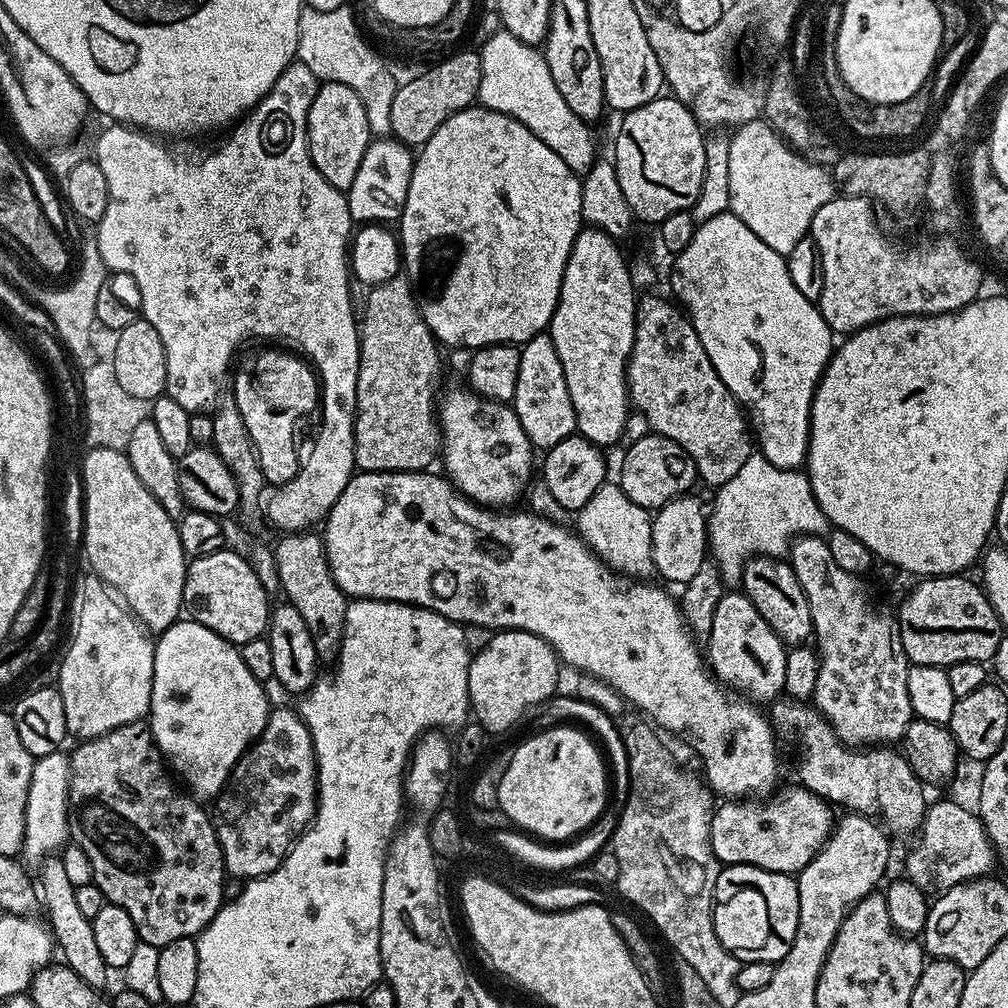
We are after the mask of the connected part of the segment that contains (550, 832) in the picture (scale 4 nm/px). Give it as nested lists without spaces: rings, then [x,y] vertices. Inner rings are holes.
[[[576,726],[545,727],[543,730],[540,730],[537,736],[532,736],[529,740],[522,741],[521,744],[513,750],[512,754],[510,753],[507,759],[508,765],[505,766],[505,772],[500,778],[500,785],[496,788],[494,800],[496,804],[500,803],[501,810],[516,823],[513,825],[515,825],[517,829],[523,830],[525,833],[531,834],[533,837],[539,838],[544,842],[568,842],[579,836],[581,832],[591,828],[597,818],[605,812],[607,804],[604,803],[609,803],[610,800],[610,776],[606,771],[606,760],[602,755],[601,749],[598,747],[597,741],[593,739],[587,731],[581,730]]]

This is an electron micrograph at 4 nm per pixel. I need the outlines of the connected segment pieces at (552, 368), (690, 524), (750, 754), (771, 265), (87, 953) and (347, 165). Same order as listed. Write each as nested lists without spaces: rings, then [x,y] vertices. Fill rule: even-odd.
[[[547,334],[535,336],[520,348],[518,390],[510,404],[515,408],[518,422],[522,422],[522,430],[526,430],[526,438],[532,443],[533,449],[547,450],[576,432],[576,415],[570,402],[570,390],[566,390],[566,374],[562,374],[562,362],[558,362],[558,350],[554,350],[551,336]]]
[[[693,495],[677,497],[655,511],[651,528],[653,569],[666,580],[686,585],[707,559],[707,515]]]
[[[425,470],[423,472],[361,472],[357,471],[351,478],[350,482],[346,486],[346,490],[342,490],[342,494],[338,494],[338,502],[334,502],[334,506],[328,511],[328,515],[324,517],[322,521],[322,535],[324,537],[324,553],[328,559],[328,569],[330,574],[334,578],[334,582],[338,582],[340,589],[344,591],[345,596],[351,598],[352,600],[389,600],[390,602],[402,602],[403,604],[416,604],[419,608],[428,608],[431,612],[437,612],[442,614],[447,620],[453,620],[455,624],[461,626],[469,626],[468,624],[473,624],[476,628],[492,628],[488,630],[515,630],[517,632],[529,632],[535,636],[540,636],[544,639],[547,644],[552,645],[552,649],[556,651],[557,657],[565,665],[568,664],[572,668],[577,668],[577,673],[583,674],[585,676],[593,676],[595,680],[601,680],[606,682],[611,688],[614,689],[625,701],[628,700],[637,708],[637,713],[643,714],[657,729],[663,730],[665,728],[668,732],[673,732],[676,736],[685,736],[702,755],[708,759],[708,776],[706,775],[706,783],[709,788],[712,789],[713,793],[720,798],[748,798],[753,794],[752,792],[764,792],[763,794],[768,794],[777,787],[776,784],[776,752],[772,749],[772,736],[774,737],[774,729],[770,723],[769,717],[764,716],[759,712],[757,705],[753,703],[749,697],[735,691],[728,690],[726,691],[725,685],[721,684],[719,680],[716,679],[715,675],[706,667],[705,657],[702,655],[702,648],[700,648],[696,643],[698,643],[697,637],[694,635],[691,628],[688,627],[688,623],[685,620],[685,616],[681,612],[681,605],[678,603],[677,597],[671,596],[664,588],[659,588],[656,584],[648,584],[652,582],[631,582],[629,579],[623,578],[617,573],[613,572],[607,564],[601,562],[601,560],[596,557],[591,550],[589,550],[588,545],[584,543],[584,540],[579,534],[577,534],[571,527],[565,526],[563,524],[556,524],[553,520],[547,520],[541,516],[536,515],[535,512],[531,510],[523,510],[524,512],[512,512],[516,510],[497,510],[495,508],[489,508],[482,504],[476,504],[472,500],[468,499],[467,496],[462,495],[454,485],[452,485],[451,480],[445,478],[443,475],[437,474],[435,476],[435,471]]]
[[[730,210],[710,218],[709,221],[697,223],[694,238],[690,238],[690,246],[686,246],[686,250],[675,253],[674,260],[676,260],[676,269],[672,272],[673,294],[671,295],[686,309],[686,315],[692,321],[694,330],[702,342],[702,350],[706,350],[706,358],[710,358],[710,362],[714,362],[714,370],[718,370],[718,378],[726,382],[726,390],[734,394],[734,398],[744,409],[750,421],[751,431],[754,433],[755,443],[758,445],[759,455],[774,462],[774,466],[779,468],[799,469],[808,459],[812,399],[834,351],[834,343],[832,344],[834,333],[831,326],[826,322],[826,318],[822,318],[819,307],[813,301],[808,300],[806,294],[799,292],[798,286],[794,286],[794,281],[790,278],[787,259],[774,250],[770,250],[770,246],[766,246],[766,242],[762,242],[762,238],[758,238],[758,234],[754,234],[754,230],[750,230],[750,226],[746,226],[746,222],[742,222],[742,218],[738,218]]]
[[[56,854],[47,856],[39,864],[38,872],[40,872],[38,892],[44,895],[44,908],[48,911],[46,923],[52,929],[54,944],[59,955],[60,952],[64,955],[61,956],[63,963],[67,964],[70,970],[74,970],[74,974],[78,974],[78,978],[82,978],[82,982],[86,982],[91,988],[103,989],[102,986],[110,975],[110,969],[105,964],[102,953],[98,951],[92,922],[86,918],[86,914],[82,914],[82,909],[79,908],[78,901],[74,898],[76,887],[66,875],[66,869],[62,866],[60,856]]]
[[[321,83],[308,111],[308,149],[314,166],[318,166],[318,174],[322,174],[330,186],[347,190],[358,175],[358,166],[362,166],[362,158],[372,139],[360,95],[345,84]]]

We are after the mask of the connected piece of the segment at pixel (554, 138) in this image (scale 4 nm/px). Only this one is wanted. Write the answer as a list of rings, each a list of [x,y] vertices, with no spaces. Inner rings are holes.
[[[497,30],[484,45],[479,45],[478,51],[482,62],[482,82],[478,86],[479,103],[490,110],[498,110],[498,114],[506,114],[522,122],[522,126],[526,126],[530,134],[538,134],[538,138],[542,138],[542,142],[546,142],[546,146],[550,146],[550,150],[554,150],[554,154],[558,154],[558,158],[562,158],[562,162],[566,162],[570,170],[578,174],[590,171],[597,162],[598,155],[596,144],[592,141],[592,132],[588,129],[591,128],[589,121],[578,118],[578,114],[570,110],[566,98],[562,98],[554,78],[550,75],[550,66],[546,66],[543,51],[537,45],[522,42],[514,38],[514,34],[503,30]]]

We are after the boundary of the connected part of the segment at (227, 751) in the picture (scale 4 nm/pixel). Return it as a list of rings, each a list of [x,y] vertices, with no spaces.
[[[177,619],[175,624],[159,633],[155,646],[154,678],[146,717],[148,729],[152,731],[156,749],[167,767],[188,783],[187,791],[201,802],[215,801],[223,793],[220,791],[229,787],[233,768],[266,726],[270,703],[264,693],[265,685],[250,674],[237,645],[214,634],[214,630],[202,626],[197,620]]]

